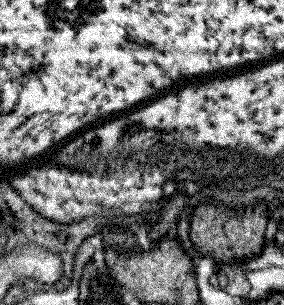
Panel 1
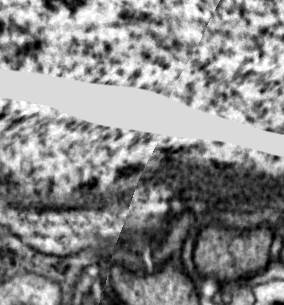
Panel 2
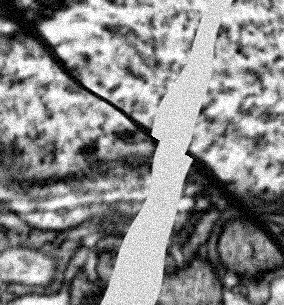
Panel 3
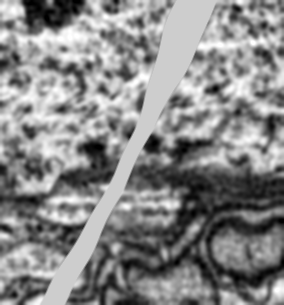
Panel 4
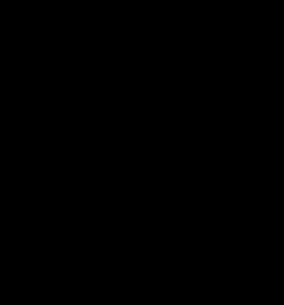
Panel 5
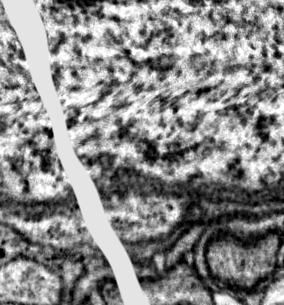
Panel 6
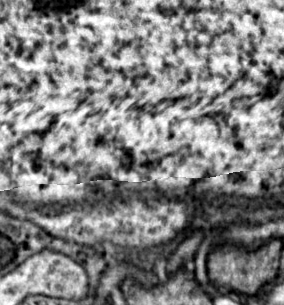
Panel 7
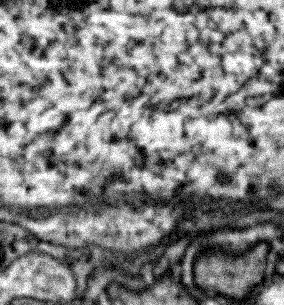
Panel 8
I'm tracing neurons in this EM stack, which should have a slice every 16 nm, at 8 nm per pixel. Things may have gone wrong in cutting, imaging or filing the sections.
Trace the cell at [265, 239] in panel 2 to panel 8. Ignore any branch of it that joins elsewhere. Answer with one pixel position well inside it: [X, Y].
[231, 277]

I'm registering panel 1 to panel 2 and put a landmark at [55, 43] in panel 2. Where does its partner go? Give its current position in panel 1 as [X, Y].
[59, 66]

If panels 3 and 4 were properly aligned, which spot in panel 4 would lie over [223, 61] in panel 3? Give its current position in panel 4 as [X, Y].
[238, 41]

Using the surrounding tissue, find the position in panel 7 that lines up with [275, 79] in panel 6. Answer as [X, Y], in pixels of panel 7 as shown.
[251, 86]

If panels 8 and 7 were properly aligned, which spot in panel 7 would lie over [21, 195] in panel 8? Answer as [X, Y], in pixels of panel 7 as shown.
[34, 193]

